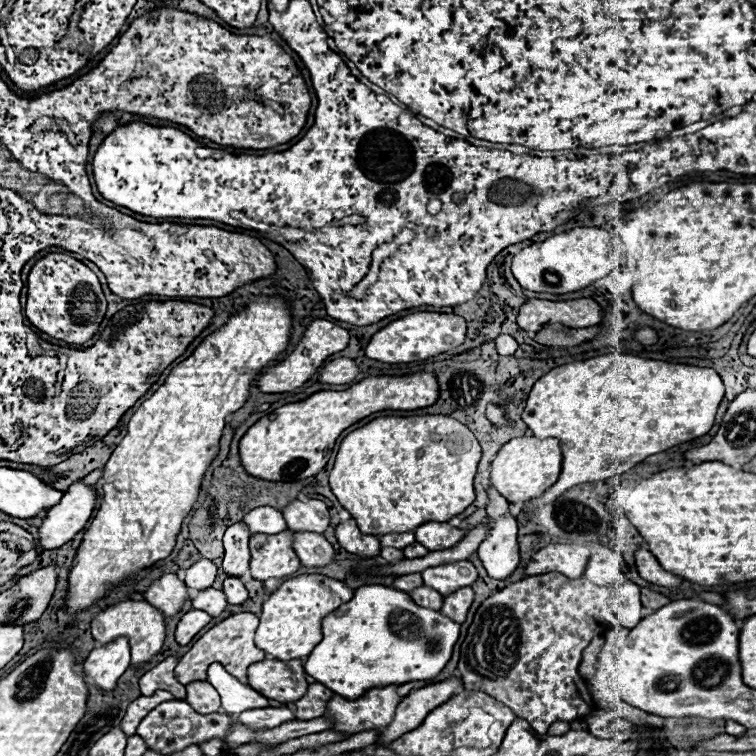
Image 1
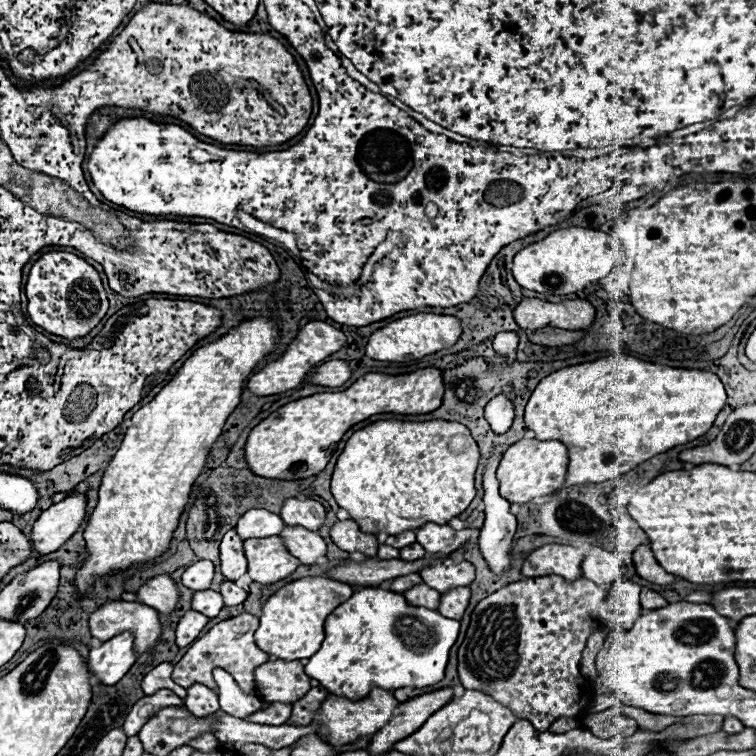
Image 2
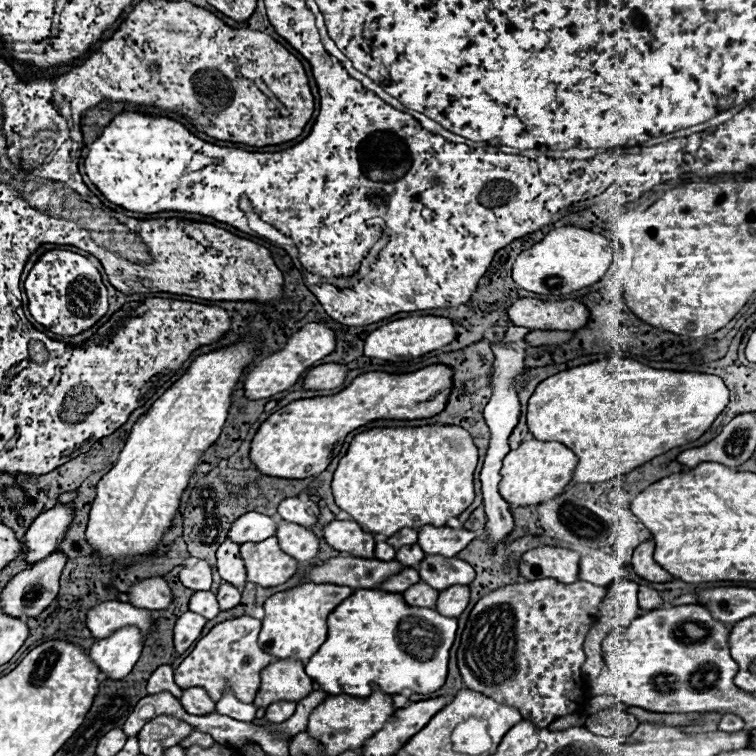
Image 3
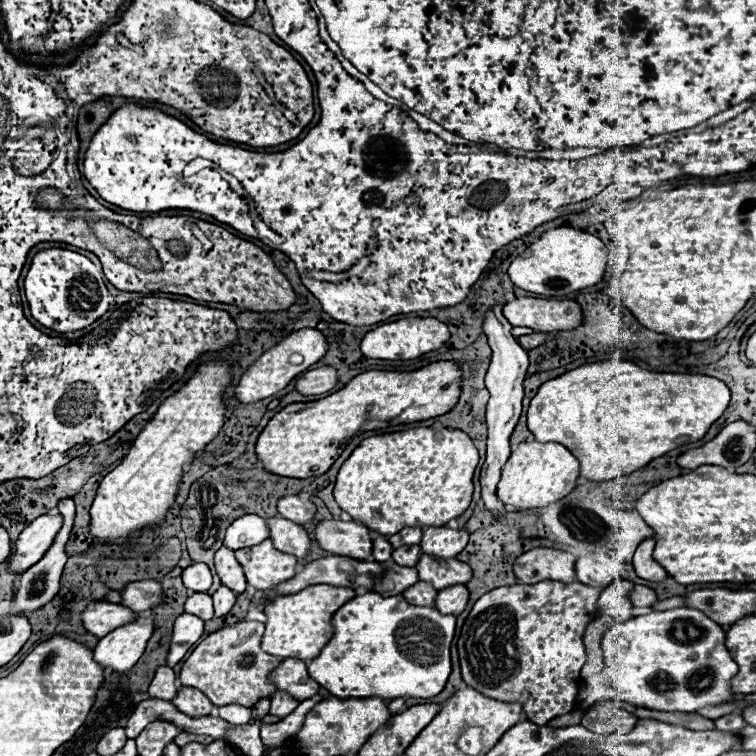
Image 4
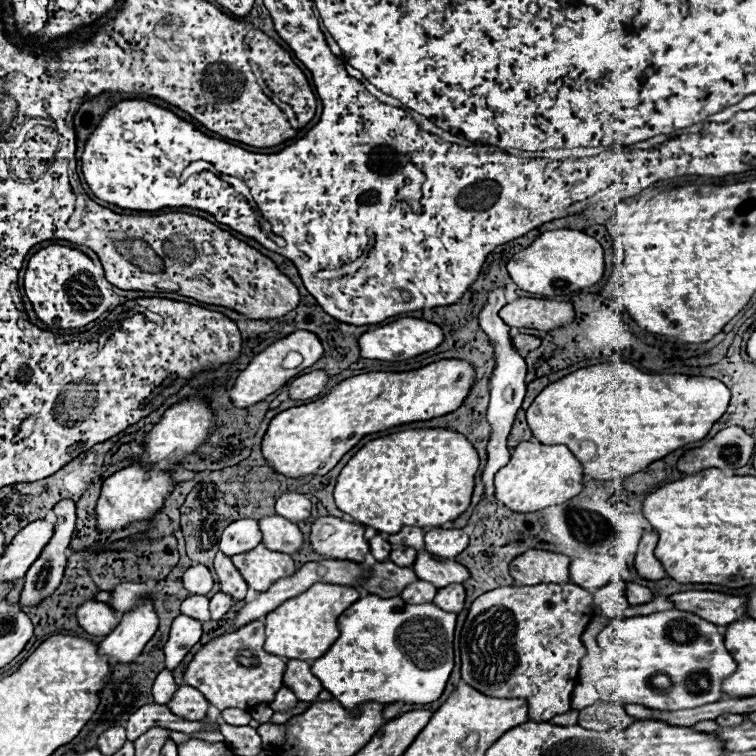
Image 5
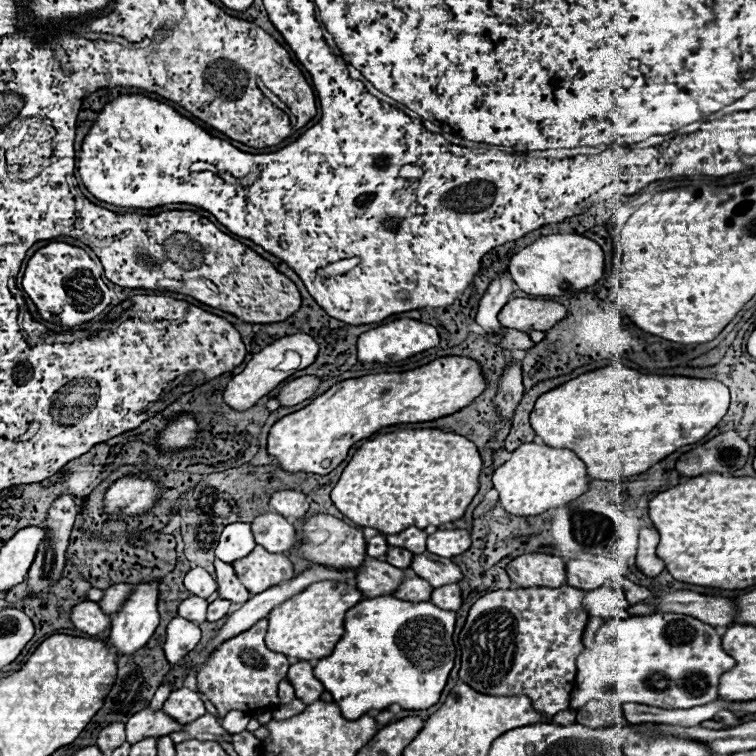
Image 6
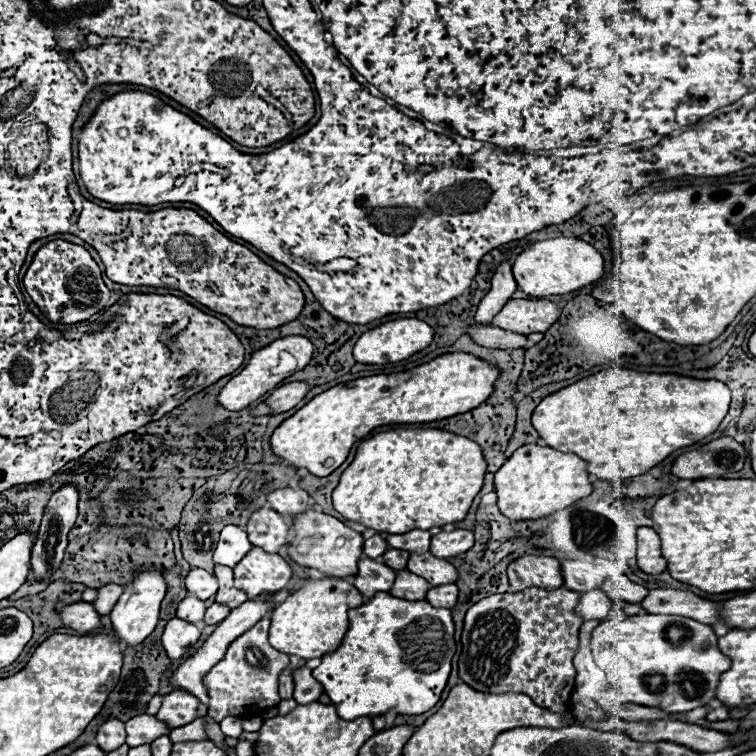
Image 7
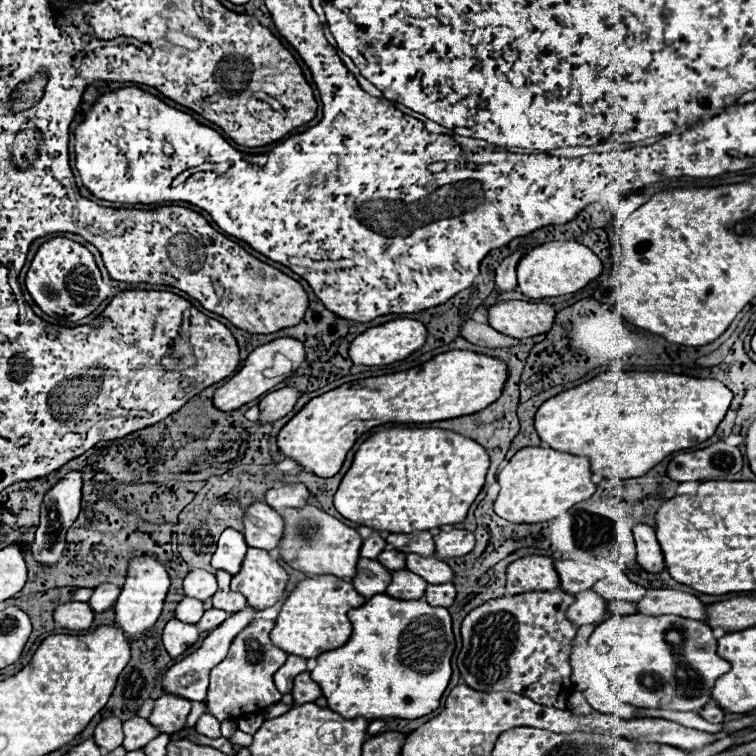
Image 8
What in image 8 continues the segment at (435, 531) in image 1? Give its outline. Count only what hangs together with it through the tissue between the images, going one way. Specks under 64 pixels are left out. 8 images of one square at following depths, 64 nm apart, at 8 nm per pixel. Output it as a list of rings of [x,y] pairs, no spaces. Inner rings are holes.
[[[450,530],[434,536],[436,558],[464,556],[474,548],[474,534],[468,530]]]

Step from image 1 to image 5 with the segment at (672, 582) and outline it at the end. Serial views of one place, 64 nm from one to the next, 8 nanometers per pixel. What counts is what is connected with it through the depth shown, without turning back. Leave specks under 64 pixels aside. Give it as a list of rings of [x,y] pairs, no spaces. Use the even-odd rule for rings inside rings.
[[[650,532],[650,534],[644,534],[642,540],[640,540],[640,546],[638,546],[638,552],[636,552],[636,570],[642,578],[646,580],[660,580],[666,576],[662,564],[654,558],[654,548],[656,548],[656,542],[658,542],[658,534],[656,532]]]

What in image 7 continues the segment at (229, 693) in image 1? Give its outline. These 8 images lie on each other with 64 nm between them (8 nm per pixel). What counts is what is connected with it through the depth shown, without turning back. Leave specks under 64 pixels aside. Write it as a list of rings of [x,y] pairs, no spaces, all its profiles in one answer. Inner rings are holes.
[[[228,716],[228,718],[224,718],[224,720],[220,722],[220,728],[222,728],[222,732],[224,732],[226,736],[238,738],[238,736],[244,732],[242,722],[244,722],[244,720],[242,720],[240,716]]]

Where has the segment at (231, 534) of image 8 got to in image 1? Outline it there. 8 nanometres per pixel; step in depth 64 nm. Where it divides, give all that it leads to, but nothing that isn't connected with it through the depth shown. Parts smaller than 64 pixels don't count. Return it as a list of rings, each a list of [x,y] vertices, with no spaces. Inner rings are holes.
[[[258,506],[252,512],[244,516],[244,522],[248,524],[252,534],[278,534],[286,528],[286,522],[282,518],[282,512],[272,506]]]

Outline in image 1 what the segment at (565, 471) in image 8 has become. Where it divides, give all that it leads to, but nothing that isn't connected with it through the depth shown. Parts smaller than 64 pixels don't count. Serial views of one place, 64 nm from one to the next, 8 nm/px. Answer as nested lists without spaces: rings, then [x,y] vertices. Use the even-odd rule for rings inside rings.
[[[518,436],[506,442],[498,456],[490,464],[490,484],[504,496],[508,502],[526,502],[542,494],[552,482],[558,480],[562,466],[560,442],[556,438],[538,440],[534,436]]]

